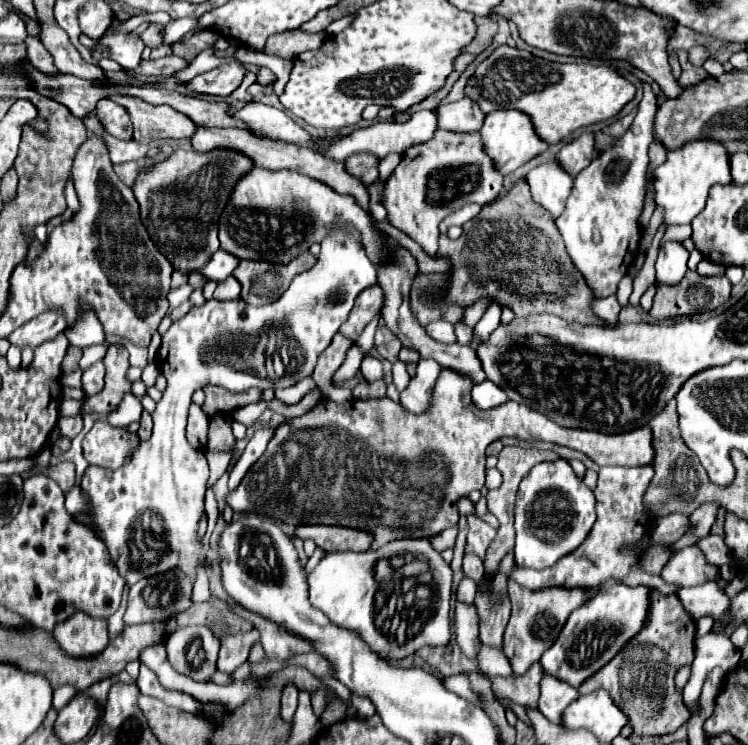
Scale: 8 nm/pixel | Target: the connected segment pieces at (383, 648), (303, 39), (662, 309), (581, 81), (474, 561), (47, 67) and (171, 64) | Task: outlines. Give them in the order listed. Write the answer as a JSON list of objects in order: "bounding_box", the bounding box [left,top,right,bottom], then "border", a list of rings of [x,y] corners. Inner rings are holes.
[{"bounding_box":[308,546,452,660],"border":[[[392,546],[366,552],[326,554],[314,572],[308,574],[308,596],[310,604],[322,610],[332,624],[358,632],[370,650],[386,658],[402,660],[422,646],[450,642],[452,632],[448,626],[448,612],[452,576],[450,566],[440,558],[440,554],[432,554],[430,550],[426,562],[420,558],[408,566],[394,568],[392,556],[388,556],[390,548]],[[420,564],[428,568],[422,568]]]},{"bounding_box":[262,30,328,60],"border":[[[288,30],[288,32],[282,32],[282,34],[266,40],[266,48],[262,52],[268,54],[268,56],[292,60],[306,50],[316,50],[326,38],[328,38],[326,32],[308,34],[308,32],[302,32],[302,30]]]},{"bounding_box":[648,270,732,320],"border":[[[688,270],[686,276],[682,278],[680,284],[676,286],[660,286],[654,296],[654,306],[648,312],[654,320],[664,320],[672,316],[684,316],[684,314],[702,314],[702,312],[712,312],[718,306],[726,304],[730,298],[732,284],[726,276],[700,276],[698,272]]]},{"bounding_box":[464,44,636,146],"border":[[[502,44],[484,58],[468,80],[464,94],[478,102],[484,114],[500,108],[526,112],[536,134],[550,146],[568,138],[574,130],[608,120],[628,104],[636,88],[614,68],[588,64],[554,64],[526,50]]]},{"bounding_box":[462,554,484,582],"border":[[[464,554],[462,570],[464,570],[464,576],[472,578],[474,582],[480,582],[480,580],[482,580],[482,574],[484,574],[482,558],[480,558],[480,556],[476,556],[476,554]]]},{"bounding_box":[26,36,58,74],"border":[[[28,36],[26,38],[26,50],[28,50],[28,60],[34,68],[38,68],[40,72],[46,72],[46,74],[56,74],[58,72],[54,68],[52,56],[44,48],[44,44],[40,42],[40,36]]]},{"bounding_box":[132,56,188,78],"border":[[[166,56],[166,58],[158,58],[158,60],[142,60],[142,64],[132,72],[142,74],[142,76],[170,78],[170,76],[174,76],[178,70],[182,70],[186,66],[188,66],[186,60],[182,60],[178,56]]]}]

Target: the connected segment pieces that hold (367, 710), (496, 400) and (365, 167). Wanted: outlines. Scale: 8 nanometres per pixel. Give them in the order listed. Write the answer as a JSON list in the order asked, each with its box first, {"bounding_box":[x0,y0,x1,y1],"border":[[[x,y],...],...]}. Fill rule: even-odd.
[{"bounding_box":[350,694,376,718],"border":[[[350,694],[350,706],[354,706],[358,710],[360,718],[368,718],[374,716],[376,706],[372,704],[372,700],[368,696],[358,696],[358,694]]]},{"bounding_box":[472,380,508,410],"border":[[[484,380],[482,384],[476,384],[472,388],[472,400],[478,408],[482,410],[488,410],[488,408],[494,408],[494,406],[500,406],[508,400],[506,392],[502,392],[502,388],[498,388],[494,382],[490,380]]]},{"bounding_box":[346,154,378,186],"border":[[[354,154],[346,160],[346,172],[358,176],[368,186],[378,180],[378,158],[372,154]]]}]

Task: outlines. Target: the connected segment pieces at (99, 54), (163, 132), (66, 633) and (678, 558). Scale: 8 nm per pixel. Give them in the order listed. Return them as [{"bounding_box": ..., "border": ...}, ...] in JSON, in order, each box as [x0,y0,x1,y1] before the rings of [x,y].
[{"bounding_box":[92,18,144,68],"border":[[[114,18],[110,28],[104,32],[104,36],[98,40],[96,48],[92,48],[92,58],[112,58],[122,68],[136,68],[144,50],[144,42],[138,34],[132,32],[116,32],[116,26],[120,26],[120,20]]]},{"bounding_box":[106,92,196,144],"border":[[[114,92],[106,98],[116,100],[116,104],[122,104],[126,108],[134,126],[134,140],[140,144],[150,144],[152,138],[184,140],[184,138],[192,138],[196,130],[196,124],[188,116],[182,116],[178,110],[166,104],[152,106],[146,104],[144,100],[138,100],[136,96],[128,96],[120,92]]]},{"bounding_box":[52,612,108,656],"border":[[[76,612],[58,624],[52,636],[68,656],[96,656],[108,644],[106,620],[82,612]]]},{"bounding_box":[660,546,718,587],"border":[[[688,546],[674,552],[674,556],[662,568],[660,576],[668,584],[694,587],[713,581],[718,573],[718,567],[706,562],[704,554],[696,546]]]}]

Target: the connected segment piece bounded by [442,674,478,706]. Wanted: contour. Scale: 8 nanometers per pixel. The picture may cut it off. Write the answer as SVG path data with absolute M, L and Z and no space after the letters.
M458 674L458 676L448 676L448 678L442 678L444 686L450 690L450 692L456 692L460 694L462 698L470 700L472 704L478 706L478 698L474 696L474 692L470 690L470 684L468 684L468 678L464 674Z

